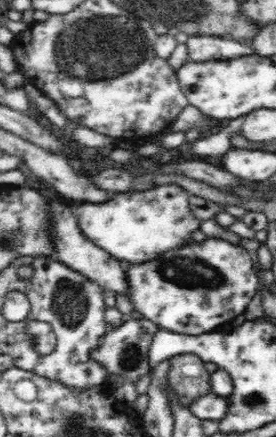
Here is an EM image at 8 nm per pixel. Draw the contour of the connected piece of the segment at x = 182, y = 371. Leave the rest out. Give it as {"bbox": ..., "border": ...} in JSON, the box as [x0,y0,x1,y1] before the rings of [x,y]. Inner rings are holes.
{"bbox":[166,353,212,407],"border":[[[191,353],[180,354],[168,359],[169,369],[166,373],[168,384],[175,392],[177,402],[190,407],[190,403],[203,394],[212,391],[208,384],[210,373],[204,361]]]}

